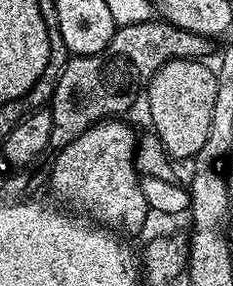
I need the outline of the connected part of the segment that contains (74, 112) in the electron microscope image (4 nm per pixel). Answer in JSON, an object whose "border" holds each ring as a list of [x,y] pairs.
{"border":[[[162,19],[118,26],[113,39],[101,51],[97,51],[97,55],[72,56],[71,62],[60,71],[49,102],[53,135],[49,135],[48,150],[65,148],[73,143],[73,139],[77,139],[77,135],[100,121],[127,115],[123,113],[129,112],[141,101],[140,94],[138,97],[131,93],[131,85],[146,86],[166,61],[175,61],[178,57],[206,58],[211,45],[208,38],[193,31],[185,31]]]}

